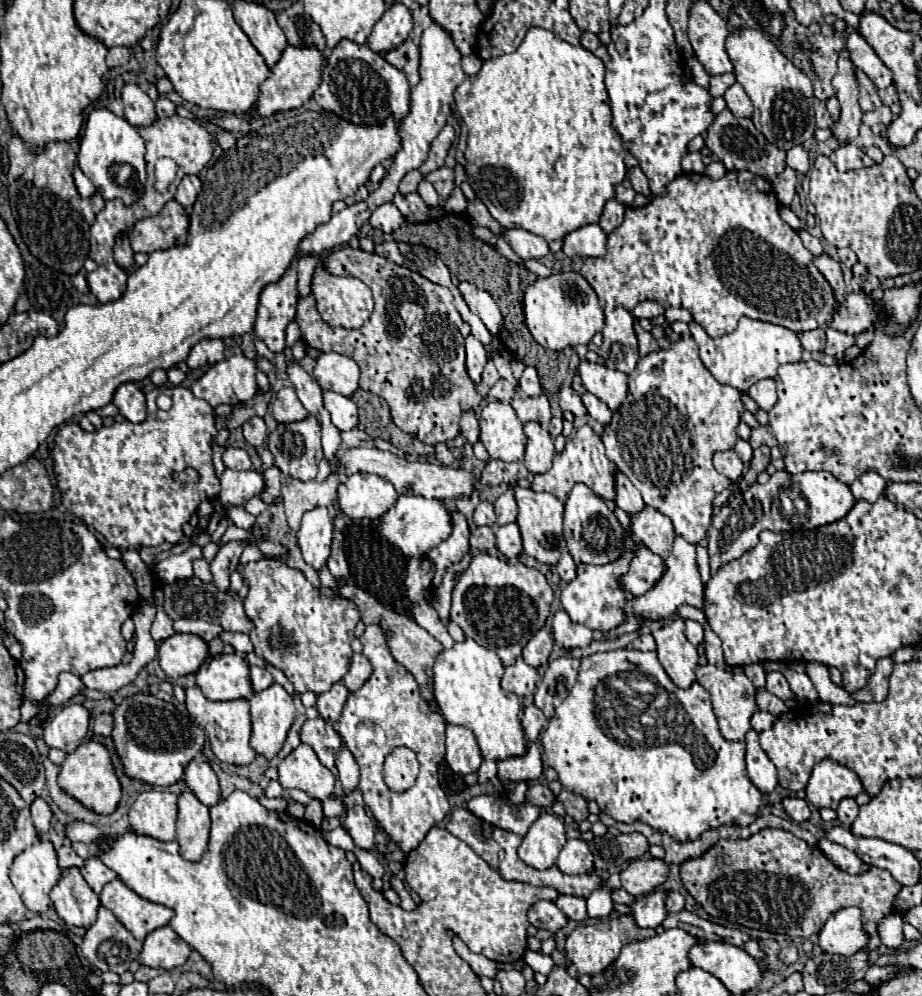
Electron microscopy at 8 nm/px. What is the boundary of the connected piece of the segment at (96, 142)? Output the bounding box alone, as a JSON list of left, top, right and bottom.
[78,108,146,206]

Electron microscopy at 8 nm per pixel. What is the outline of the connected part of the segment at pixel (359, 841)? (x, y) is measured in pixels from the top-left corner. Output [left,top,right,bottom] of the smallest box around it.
[346,806,374,848]

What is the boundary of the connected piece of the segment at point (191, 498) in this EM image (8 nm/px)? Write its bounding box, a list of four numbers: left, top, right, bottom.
[52,386,220,550]

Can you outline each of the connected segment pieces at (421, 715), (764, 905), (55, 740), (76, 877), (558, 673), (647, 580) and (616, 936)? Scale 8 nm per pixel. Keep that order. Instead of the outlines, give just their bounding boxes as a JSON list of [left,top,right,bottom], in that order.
[[334,624,450,852],[680,828,902,938],[44,704,90,752],[50,868,100,928],[534,656,580,718],[618,544,664,596],[566,914,656,978]]

